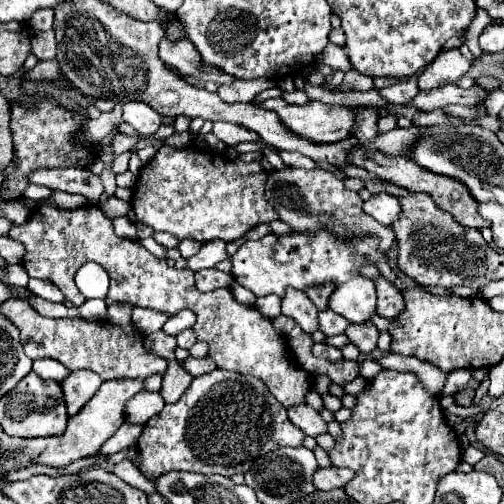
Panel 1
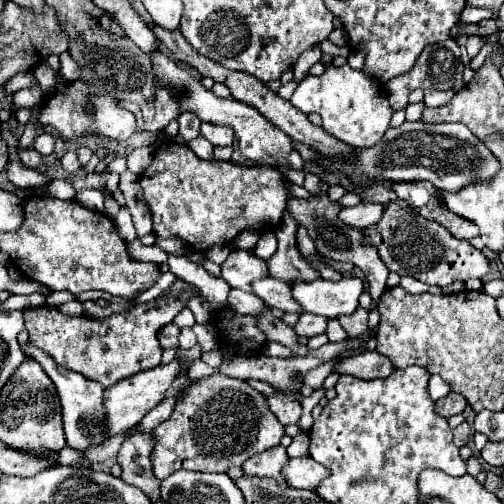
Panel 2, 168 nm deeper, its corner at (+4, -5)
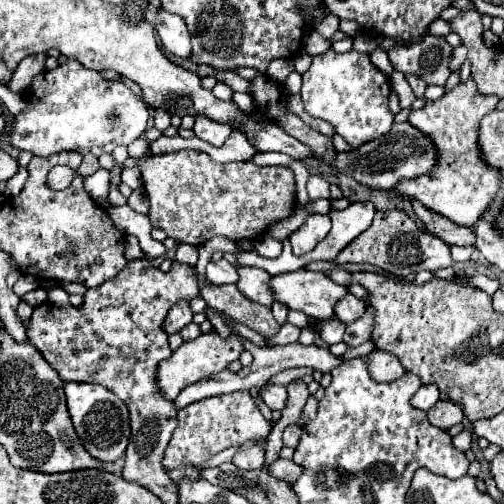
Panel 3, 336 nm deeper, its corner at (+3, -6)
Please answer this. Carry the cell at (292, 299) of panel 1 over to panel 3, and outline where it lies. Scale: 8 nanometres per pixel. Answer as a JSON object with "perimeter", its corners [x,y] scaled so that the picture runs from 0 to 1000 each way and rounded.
{"perimeter":[[[472,526],[472,558],[468,558],[468,569],[496,597],[508,597],[516,605],[536,609],[544,601],[544,589],[540,589],[540,577],[536,577],[532,562],[536,562],[536,546],[524,534]]]}

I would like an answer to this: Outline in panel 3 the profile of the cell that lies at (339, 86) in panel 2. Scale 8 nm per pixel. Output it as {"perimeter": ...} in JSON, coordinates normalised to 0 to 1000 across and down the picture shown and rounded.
{"perimeter":[[[655,93],[647,105],[619,113],[619,129],[599,153],[599,196],[607,220],[619,232],[651,240],[694,288],[714,292],[718,284],[750,276],[774,260],[782,244],[782,228],[770,216],[774,157],[738,129],[730,105],[667,105]]]}

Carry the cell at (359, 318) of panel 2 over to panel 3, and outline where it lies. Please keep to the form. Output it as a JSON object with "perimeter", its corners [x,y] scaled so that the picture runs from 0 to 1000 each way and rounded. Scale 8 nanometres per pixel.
{"perimeter":[[[698,581],[683,585],[683,593],[675,593],[675,601],[667,601],[667,629],[679,633],[683,641],[702,641],[706,633],[714,633],[726,617],[726,601],[710,589],[702,589]]]}

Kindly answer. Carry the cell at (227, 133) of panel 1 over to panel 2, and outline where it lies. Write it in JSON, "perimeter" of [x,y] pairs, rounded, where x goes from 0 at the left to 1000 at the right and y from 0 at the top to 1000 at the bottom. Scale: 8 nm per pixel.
{"perimeter":[[[419,242],[399,246],[399,270],[411,274],[423,290],[458,290],[466,262],[454,250],[435,250]]]}

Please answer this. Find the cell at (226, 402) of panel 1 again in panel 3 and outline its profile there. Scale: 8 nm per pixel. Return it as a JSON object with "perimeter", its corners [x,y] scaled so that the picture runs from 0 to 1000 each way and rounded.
{"perimeter":[[[464,776],[460,784],[401,792],[353,815],[353,847],[345,851],[341,871],[325,895],[321,923],[329,931],[385,927],[452,887],[480,887],[492,875],[512,879],[532,863],[536,839],[520,827],[492,776]]]}

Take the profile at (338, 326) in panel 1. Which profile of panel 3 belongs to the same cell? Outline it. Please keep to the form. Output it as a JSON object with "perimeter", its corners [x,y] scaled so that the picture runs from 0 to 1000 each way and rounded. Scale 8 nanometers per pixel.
{"perimeter":[[[567,641],[563,649],[556,649],[556,657],[552,657],[544,669],[536,669],[536,673],[528,673],[528,677],[532,677],[532,688],[571,685],[571,681],[591,677],[591,665],[595,665],[595,653],[583,649],[583,645],[575,645],[575,641]]]}

